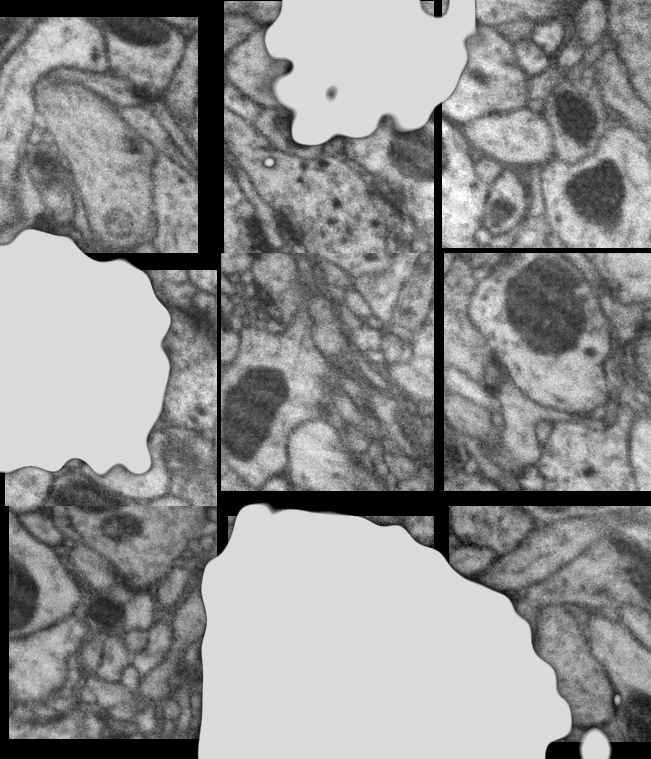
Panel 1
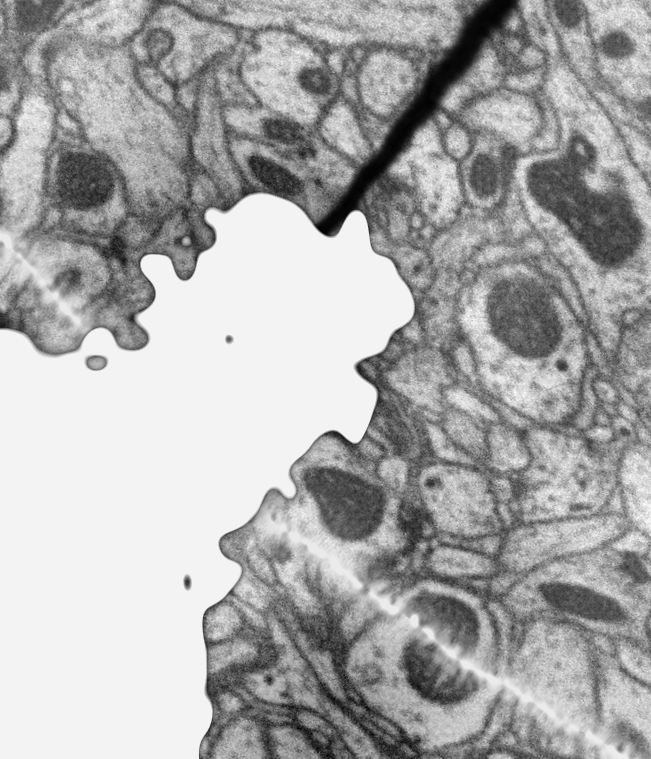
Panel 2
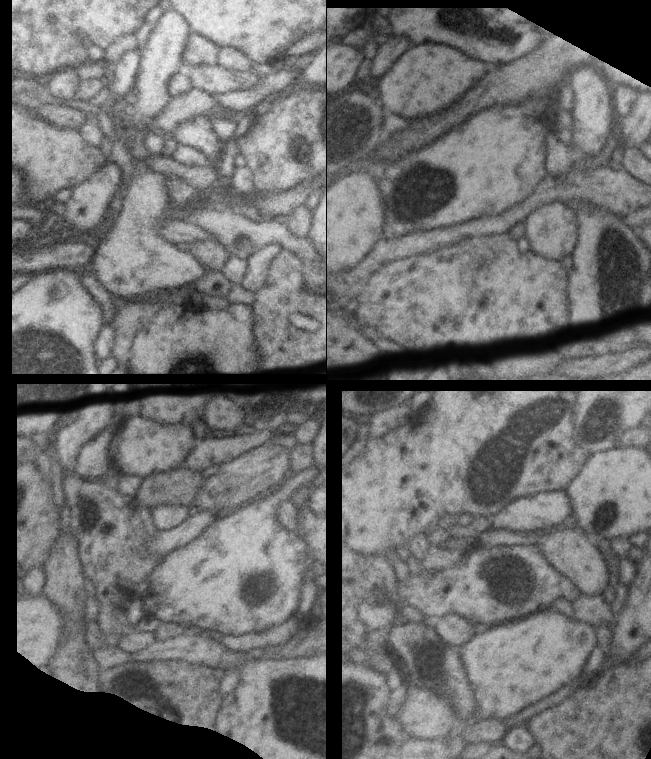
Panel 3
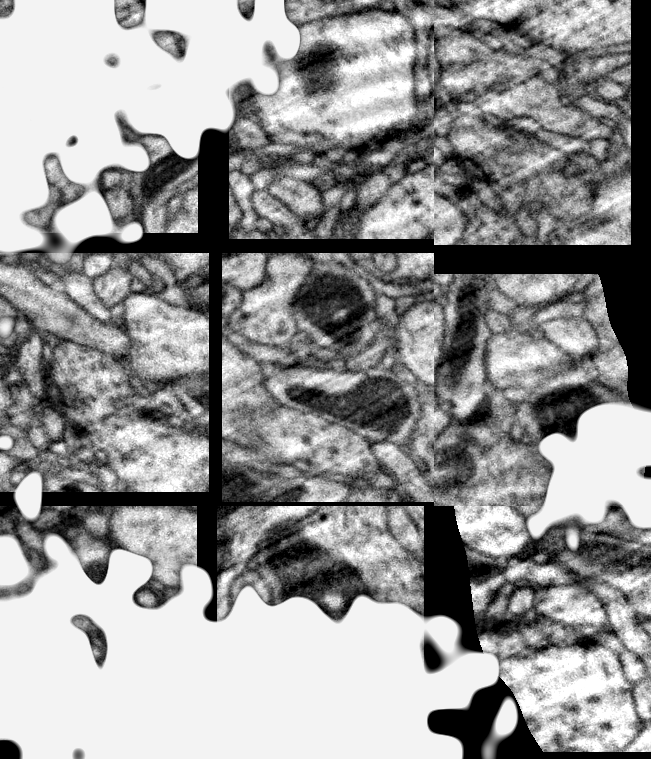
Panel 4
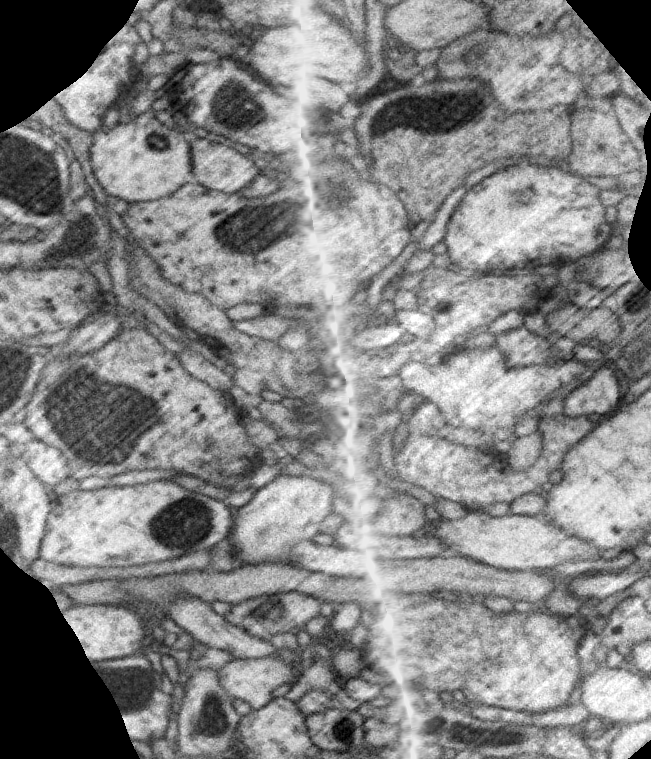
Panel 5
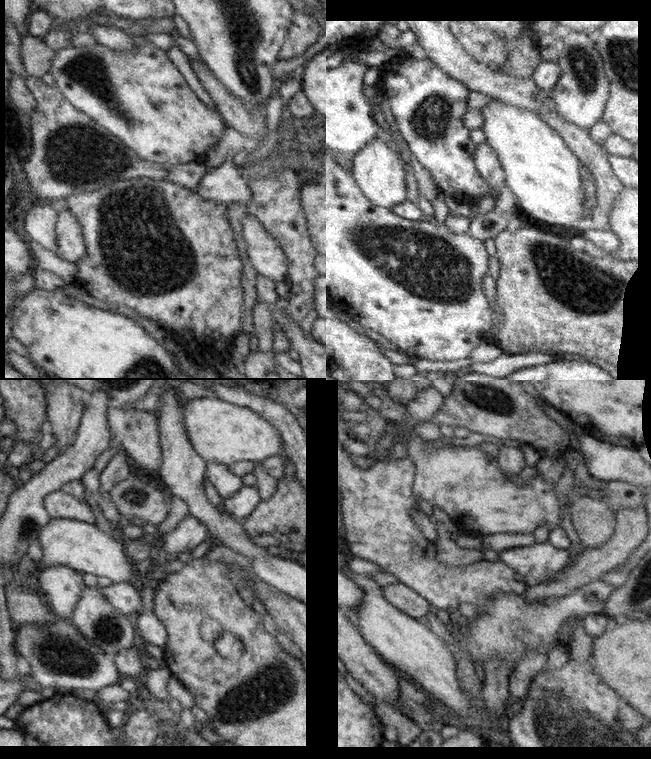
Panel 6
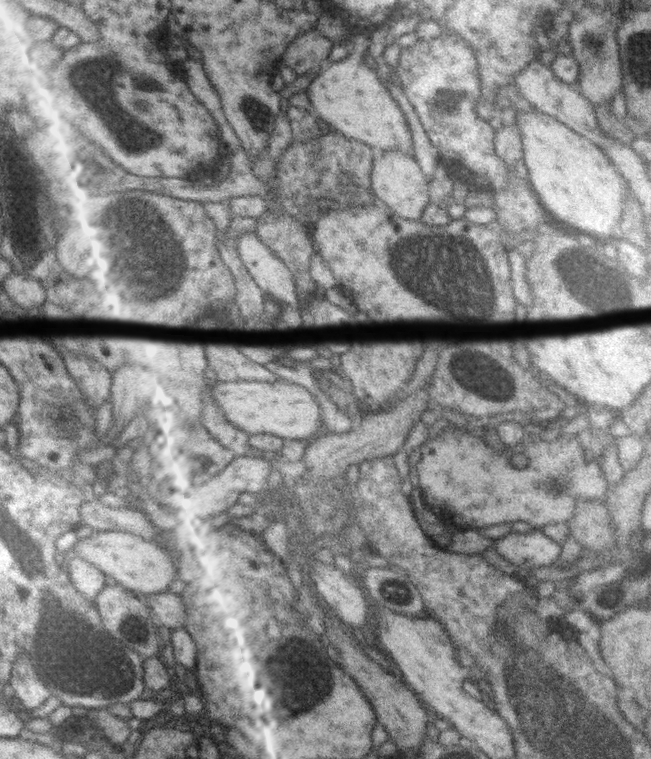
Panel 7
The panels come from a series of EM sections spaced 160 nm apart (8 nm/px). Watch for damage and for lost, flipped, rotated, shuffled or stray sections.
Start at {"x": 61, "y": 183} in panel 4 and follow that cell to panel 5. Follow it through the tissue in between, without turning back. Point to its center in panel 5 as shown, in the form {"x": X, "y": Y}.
{"x": 520, "y": 347}

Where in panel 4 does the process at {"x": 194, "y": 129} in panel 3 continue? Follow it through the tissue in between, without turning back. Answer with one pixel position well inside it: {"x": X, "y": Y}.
{"x": 30, "y": 354}

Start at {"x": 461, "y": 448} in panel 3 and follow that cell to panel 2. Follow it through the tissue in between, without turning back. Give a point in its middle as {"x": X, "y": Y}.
{"x": 321, "y": 197}

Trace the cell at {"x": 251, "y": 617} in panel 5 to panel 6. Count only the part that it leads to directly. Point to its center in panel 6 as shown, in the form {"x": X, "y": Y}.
{"x": 134, "y": 498}

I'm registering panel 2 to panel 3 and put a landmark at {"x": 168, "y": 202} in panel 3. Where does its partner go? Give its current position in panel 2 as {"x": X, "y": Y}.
{"x": 244, "y": 614}

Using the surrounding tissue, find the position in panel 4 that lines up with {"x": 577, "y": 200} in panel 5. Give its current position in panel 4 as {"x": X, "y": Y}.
{"x": 170, "y": 42}

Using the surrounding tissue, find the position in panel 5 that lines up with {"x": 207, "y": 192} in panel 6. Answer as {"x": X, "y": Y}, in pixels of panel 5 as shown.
{"x": 113, "y": 327}

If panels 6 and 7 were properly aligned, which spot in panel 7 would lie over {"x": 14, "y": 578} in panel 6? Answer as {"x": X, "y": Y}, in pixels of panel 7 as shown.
{"x": 36, "y": 587}

